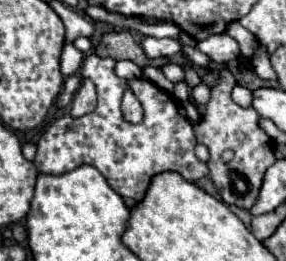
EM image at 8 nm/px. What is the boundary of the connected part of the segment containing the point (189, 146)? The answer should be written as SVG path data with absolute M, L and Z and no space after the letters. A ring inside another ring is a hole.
M87 55L81 67L81 77L87 77L97 87L97 107L93 113L73 119L69 115L57 119L39 139L35 167L39 173L65 173L83 163L89 163L101 171L111 189L121 197L141 201L155 173L177 171L189 181L197 181L207 175L209 169L195 157L195 133L193 127L179 115L177 103L171 93L165 93L155 83L139 79L119 79L113 73L115 61ZM125 87L131 87L143 105L143 123L131 125L123 119L121 97Z

